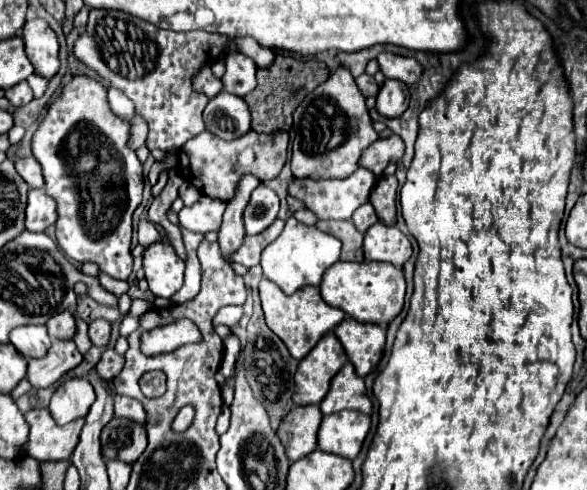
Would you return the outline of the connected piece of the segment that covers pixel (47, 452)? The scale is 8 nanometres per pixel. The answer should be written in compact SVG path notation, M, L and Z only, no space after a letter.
M31 409L25 413L31 427L25 455L37 461L67 461L77 447L83 419L75 419L65 427L57 427L47 409Z

